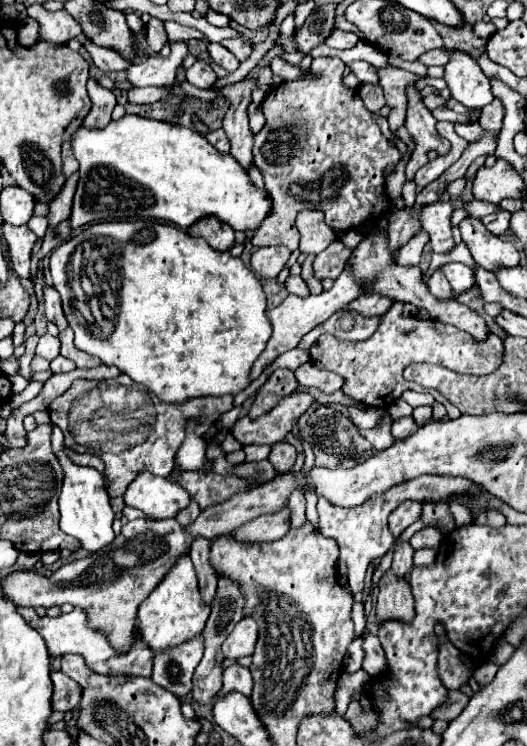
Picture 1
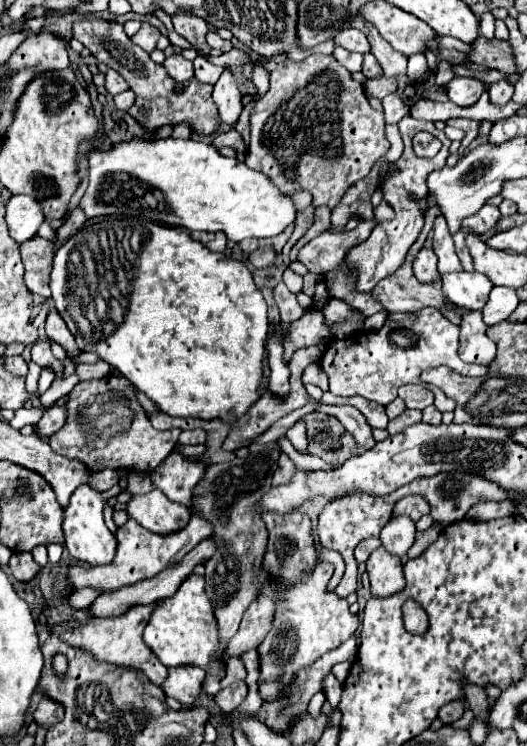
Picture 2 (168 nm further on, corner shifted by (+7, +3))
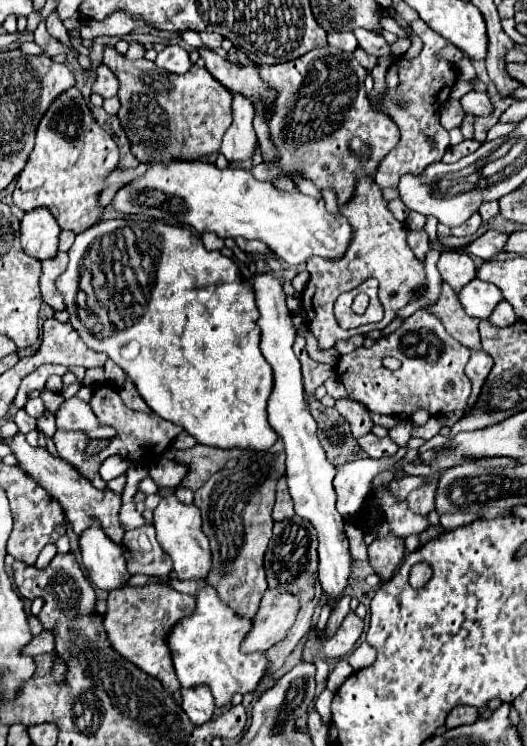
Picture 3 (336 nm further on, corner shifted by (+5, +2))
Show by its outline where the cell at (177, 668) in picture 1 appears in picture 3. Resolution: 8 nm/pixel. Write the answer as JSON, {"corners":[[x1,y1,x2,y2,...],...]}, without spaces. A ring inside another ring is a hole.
{"corners":[[197,686,197,688,181,688,183,702,181,708,189,716,193,726,201,726,203,722,209,722,215,712,213,696,207,686]]}

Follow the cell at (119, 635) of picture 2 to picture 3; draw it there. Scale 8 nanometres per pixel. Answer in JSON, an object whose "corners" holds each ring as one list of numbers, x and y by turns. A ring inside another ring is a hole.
{"corners":[[157,580,147,586,125,586,109,592,103,625,109,634,111,646,123,658,133,662,145,674,157,678,163,688,173,694,181,686,175,678,171,652,167,650,167,630,171,630,179,618,187,618,191,610,195,610,195,596,181,594,171,586,159,586]]}

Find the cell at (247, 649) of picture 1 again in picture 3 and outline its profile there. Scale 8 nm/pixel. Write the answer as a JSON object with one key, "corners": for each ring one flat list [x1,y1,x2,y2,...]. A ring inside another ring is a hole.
{"corners":[[267,590,259,612,253,618,253,628,243,640,243,652,267,652,287,638,289,628,295,624,301,604,289,592]]}

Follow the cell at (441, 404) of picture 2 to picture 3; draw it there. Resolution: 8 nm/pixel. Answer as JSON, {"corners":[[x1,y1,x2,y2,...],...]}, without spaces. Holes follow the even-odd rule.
{"corners":[[421,310,421,312,415,312,413,316,409,316,405,320,405,324,399,330,395,330,391,336,383,336,381,340,377,340,371,348,355,348,351,354,341,356,341,360,337,364,337,372,339,372,339,378,345,386,345,390,349,392,349,396,353,400,363,402,363,406,371,412,389,414,389,416,411,416,413,412,425,408,425,410,429,410,431,416,441,416,441,414,449,414,455,410,463,410,467,406,467,400,471,394,471,382,465,376,465,364,467,364,469,356,471,356,471,350,467,350,453,336,449,336,447,330,443,328,443,322,435,314],[387,356,399,358,403,362,403,366,395,372,383,368,381,360],[447,384,453,386,453,392,445,392]]}

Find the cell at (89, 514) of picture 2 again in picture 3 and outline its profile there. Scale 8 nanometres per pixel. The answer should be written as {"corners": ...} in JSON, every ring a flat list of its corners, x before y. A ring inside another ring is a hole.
{"corners":[[97,524,87,528,81,538,81,556,83,556,83,566,91,578,91,582,105,590,111,592,115,588,127,586,131,574,127,574,125,558,121,546,111,542]]}

